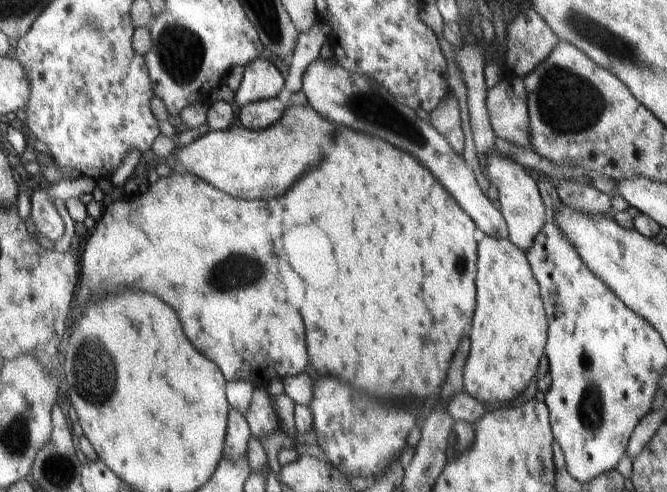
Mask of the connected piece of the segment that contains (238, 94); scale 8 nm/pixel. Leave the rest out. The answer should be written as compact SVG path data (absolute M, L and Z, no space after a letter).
M258 58L246 67L242 84L235 92L234 101L239 108L242 108L250 102L278 99L278 94L284 88L286 88L285 78L274 63Z

